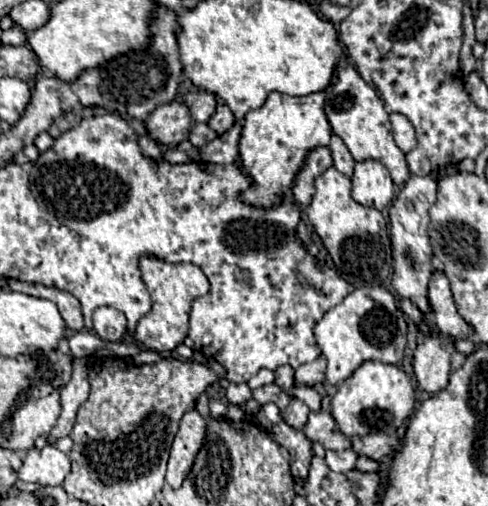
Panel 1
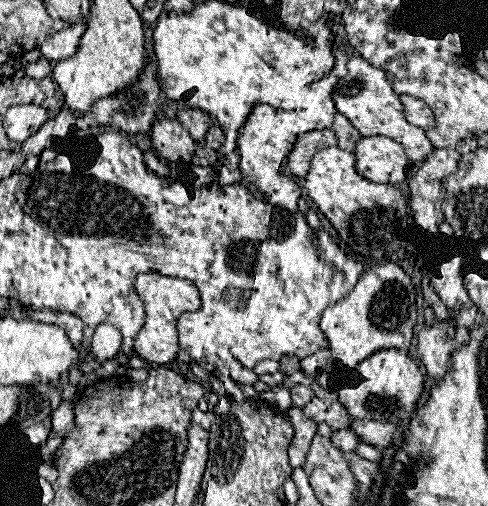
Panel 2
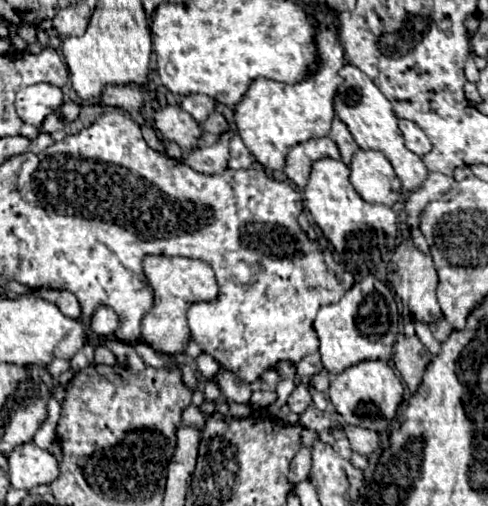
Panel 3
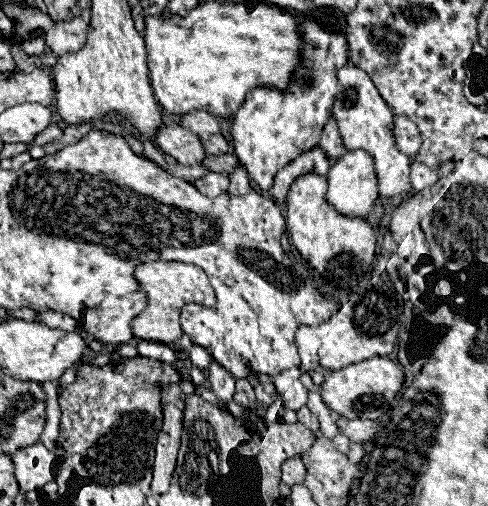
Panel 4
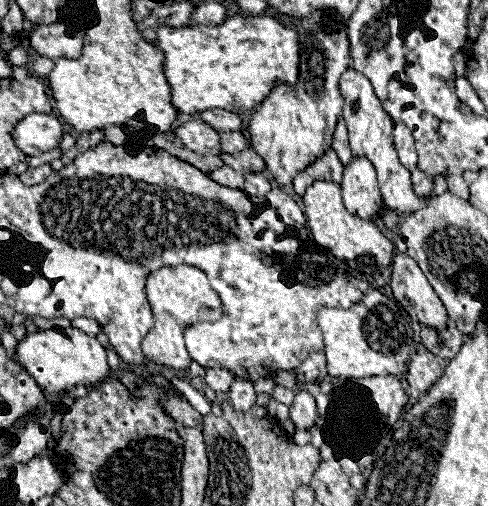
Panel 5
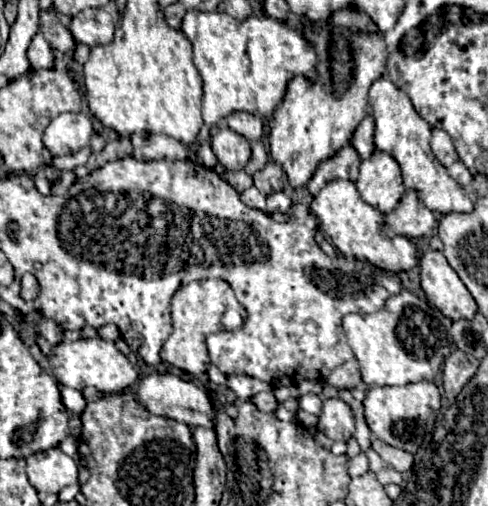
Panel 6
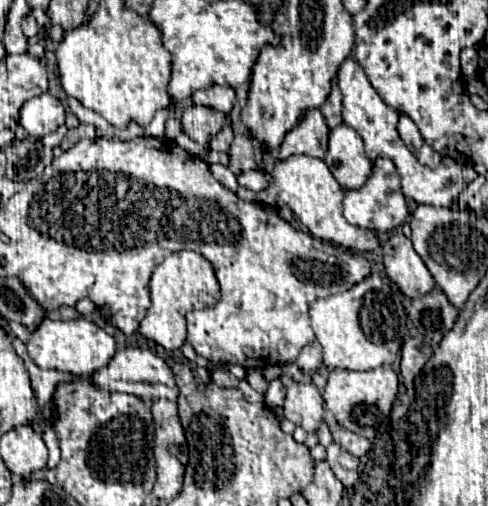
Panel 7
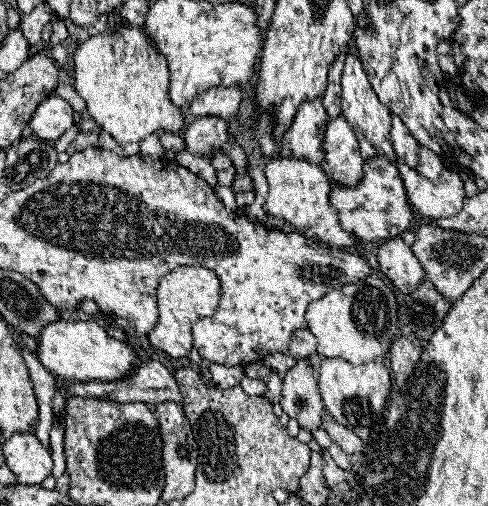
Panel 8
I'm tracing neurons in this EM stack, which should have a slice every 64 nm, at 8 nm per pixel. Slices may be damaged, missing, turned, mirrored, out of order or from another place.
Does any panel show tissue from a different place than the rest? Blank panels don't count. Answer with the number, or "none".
none

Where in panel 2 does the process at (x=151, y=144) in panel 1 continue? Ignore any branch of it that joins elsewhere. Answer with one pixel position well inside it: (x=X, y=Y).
(x=153, y=163)

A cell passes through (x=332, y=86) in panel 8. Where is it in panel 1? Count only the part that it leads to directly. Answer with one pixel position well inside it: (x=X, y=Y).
(x=344, y=162)

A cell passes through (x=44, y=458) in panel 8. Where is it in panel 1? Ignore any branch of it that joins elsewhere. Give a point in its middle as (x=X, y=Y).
(x=48, y=467)

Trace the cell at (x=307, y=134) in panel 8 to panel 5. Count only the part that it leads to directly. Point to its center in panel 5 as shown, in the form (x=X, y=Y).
(x=331, y=167)

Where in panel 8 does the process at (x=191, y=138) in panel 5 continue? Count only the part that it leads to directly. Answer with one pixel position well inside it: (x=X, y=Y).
(x=202, y=137)

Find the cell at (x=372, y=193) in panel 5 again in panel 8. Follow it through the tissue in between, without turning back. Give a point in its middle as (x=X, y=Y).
(x=343, y=162)

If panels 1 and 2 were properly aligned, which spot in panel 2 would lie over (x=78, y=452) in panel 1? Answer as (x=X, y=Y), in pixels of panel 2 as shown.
(x=65, y=480)

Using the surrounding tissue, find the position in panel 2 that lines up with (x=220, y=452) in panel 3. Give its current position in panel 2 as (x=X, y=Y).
(x=228, y=421)

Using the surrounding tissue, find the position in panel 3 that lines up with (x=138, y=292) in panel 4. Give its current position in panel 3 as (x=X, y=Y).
(x=145, y=289)

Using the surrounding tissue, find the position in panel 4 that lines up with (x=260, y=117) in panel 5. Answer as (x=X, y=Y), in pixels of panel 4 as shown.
(x=241, y=115)

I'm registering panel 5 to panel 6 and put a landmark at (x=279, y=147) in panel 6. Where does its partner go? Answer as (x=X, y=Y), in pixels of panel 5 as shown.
(x=261, y=137)

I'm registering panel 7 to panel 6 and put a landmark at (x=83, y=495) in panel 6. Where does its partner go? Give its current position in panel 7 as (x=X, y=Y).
(x=55, y=476)

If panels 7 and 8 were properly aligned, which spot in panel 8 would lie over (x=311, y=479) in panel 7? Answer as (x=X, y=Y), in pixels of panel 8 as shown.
(x=307, y=470)

